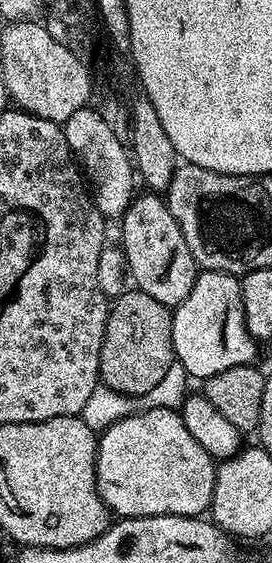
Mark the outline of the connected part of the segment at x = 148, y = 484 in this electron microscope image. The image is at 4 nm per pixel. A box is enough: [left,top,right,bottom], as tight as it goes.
[95,407,217,519]

